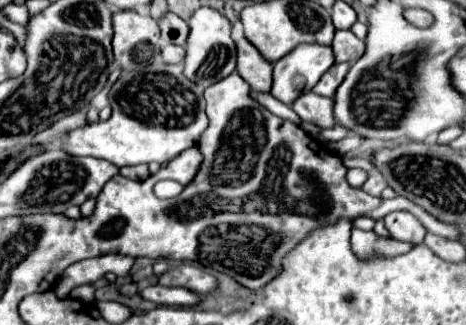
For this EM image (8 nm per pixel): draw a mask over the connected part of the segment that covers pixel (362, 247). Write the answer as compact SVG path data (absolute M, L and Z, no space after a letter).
M352 229L352 251L358 257L368 257L370 253L376 255L402 255L408 253L414 247L414 243L396 241L396 239L382 239L374 231L362 231L362 229Z

